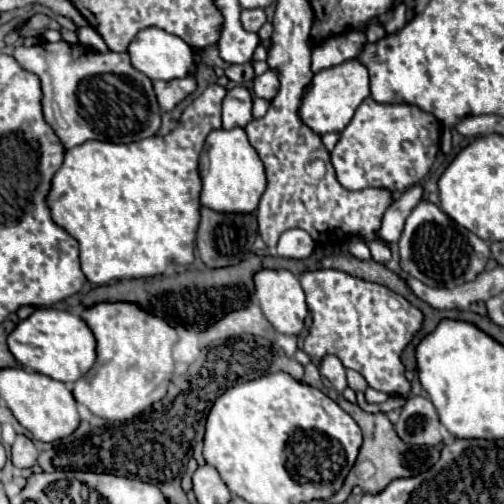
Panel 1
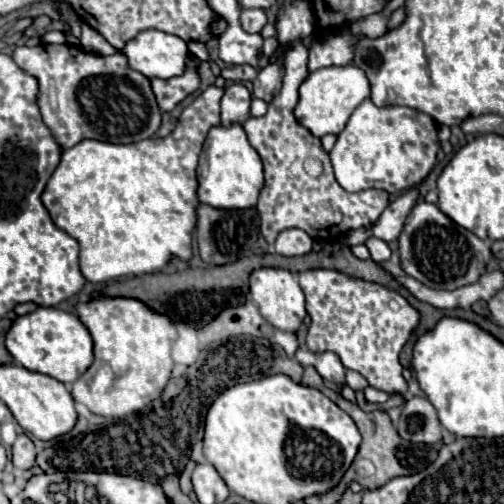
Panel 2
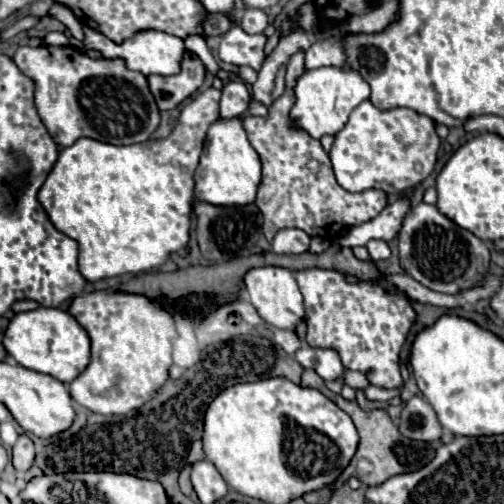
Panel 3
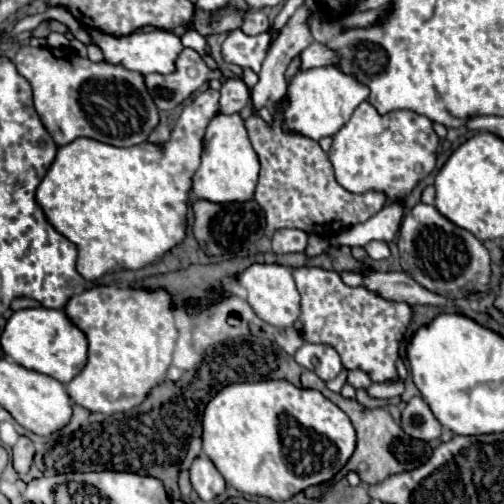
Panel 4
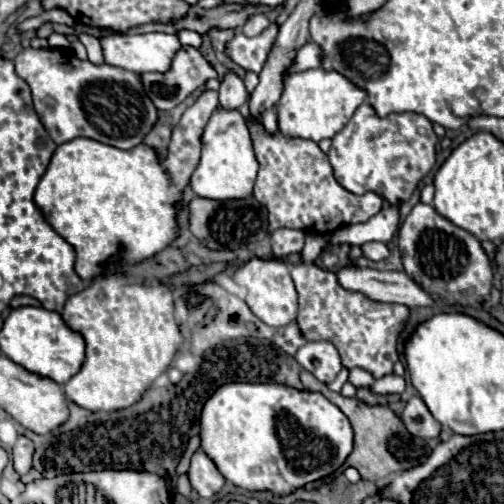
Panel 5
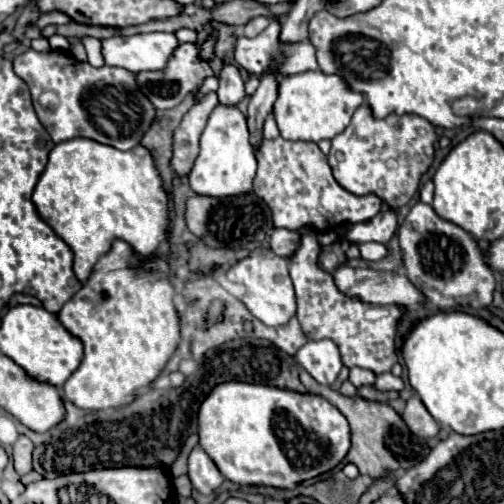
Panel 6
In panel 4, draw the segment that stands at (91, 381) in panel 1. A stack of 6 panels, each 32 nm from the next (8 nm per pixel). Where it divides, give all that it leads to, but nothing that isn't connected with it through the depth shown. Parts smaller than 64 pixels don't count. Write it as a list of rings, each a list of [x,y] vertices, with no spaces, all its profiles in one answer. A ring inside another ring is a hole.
[[[100,284],[94,288],[84,290],[68,300],[64,308],[68,320],[78,326],[88,340],[88,360],[78,376],[74,376],[66,384],[68,396],[88,408],[90,412],[126,412],[138,406],[150,388],[166,374],[168,366],[172,364],[172,352],[178,342],[178,330],[174,326],[172,314],[172,296],[164,288],[136,288],[136,286],[120,286],[120,284]]]

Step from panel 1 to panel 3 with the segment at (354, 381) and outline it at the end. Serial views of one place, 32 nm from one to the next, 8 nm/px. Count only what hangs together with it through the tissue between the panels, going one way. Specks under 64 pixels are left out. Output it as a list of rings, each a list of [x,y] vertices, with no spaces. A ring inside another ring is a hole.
[[[346,370],[346,374],[344,374],[344,378],[346,378],[346,384],[348,386],[352,386],[354,390],[358,390],[358,388],[368,388],[370,386],[370,382],[368,382],[368,378],[362,374],[362,372],[354,372],[354,370]]]

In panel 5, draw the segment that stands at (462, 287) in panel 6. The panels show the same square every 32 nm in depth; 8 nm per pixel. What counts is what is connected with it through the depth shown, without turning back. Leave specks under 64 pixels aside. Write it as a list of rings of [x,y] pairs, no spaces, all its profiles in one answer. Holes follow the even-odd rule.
[[[418,202],[398,230],[404,272],[440,304],[480,306],[490,298],[492,266],[480,242],[466,230],[442,218],[434,206]]]

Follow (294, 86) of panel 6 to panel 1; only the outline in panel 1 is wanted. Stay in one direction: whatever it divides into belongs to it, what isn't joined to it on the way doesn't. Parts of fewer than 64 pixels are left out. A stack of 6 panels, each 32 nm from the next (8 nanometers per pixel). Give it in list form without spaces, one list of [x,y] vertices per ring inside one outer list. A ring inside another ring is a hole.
[[[348,60],[336,68],[320,70],[312,76],[310,84],[304,86],[302,102],[298,108],[300,120],[318,136],[328,132],[342,132],[350,118],[354,116],[356,108],[370,96],[370,84],[368,84],[368,70],[358,64],[356,60]]]

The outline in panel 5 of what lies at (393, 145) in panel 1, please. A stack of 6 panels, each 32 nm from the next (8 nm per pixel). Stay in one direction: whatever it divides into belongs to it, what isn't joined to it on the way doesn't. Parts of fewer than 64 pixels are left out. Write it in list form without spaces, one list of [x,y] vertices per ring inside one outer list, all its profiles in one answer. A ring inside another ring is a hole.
[[[370,104],[358,106],[350,122],[332,138],[332,148],[328,152],[328,160],[334,168],[334,178],[340,186],[344,186],[352,194],[366,194],[376,192],[382,196],[388,204],[400,206],[410,200],[414,190],[418,188],[418,182],[430,172],[430,168],[436,162],[436,142],[438,136],[432,130],[432,122],[420,114],[404,112],[404,114],[388,114],[386,118],[378,118],[374,114],[374,108]]]

